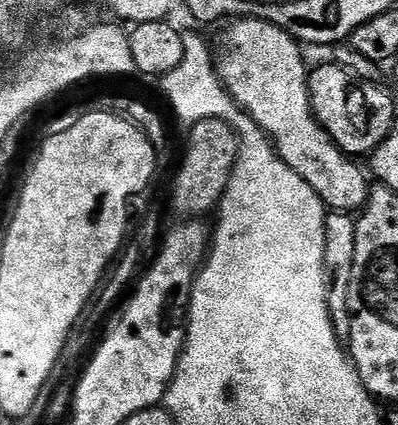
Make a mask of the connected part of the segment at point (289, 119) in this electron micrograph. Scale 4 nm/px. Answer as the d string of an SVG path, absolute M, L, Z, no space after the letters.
M242 18L231 23L228 35L224 38L224 55L218 58L218 73L228 95L238 103L241 111L251 121L256 122L261 130L278 147L280 161L288 163L289 168L306 180L320 195L332 212L356 212L368 205L370 178L360 171L359 161L353 160L337 146L334 139L320 128L312 113L312 97L306 88L306 69L304 70L304 54L289 35L277 26L267 25L261 18Z

